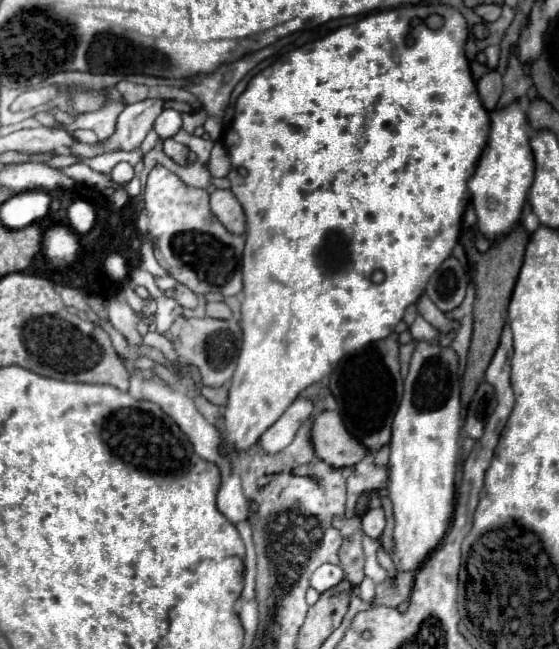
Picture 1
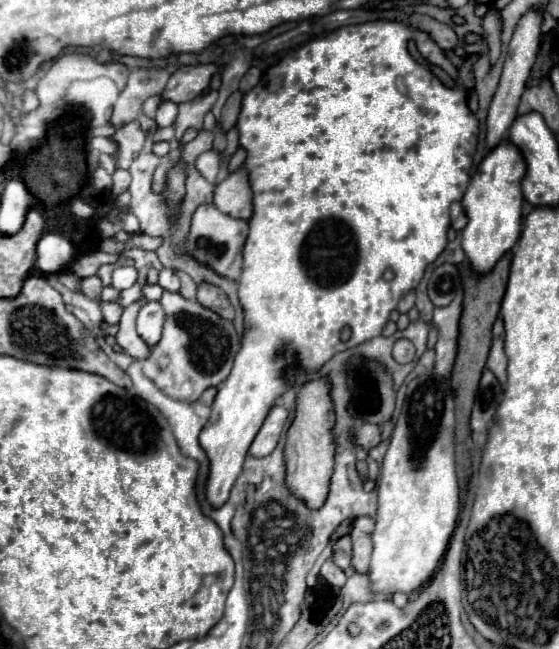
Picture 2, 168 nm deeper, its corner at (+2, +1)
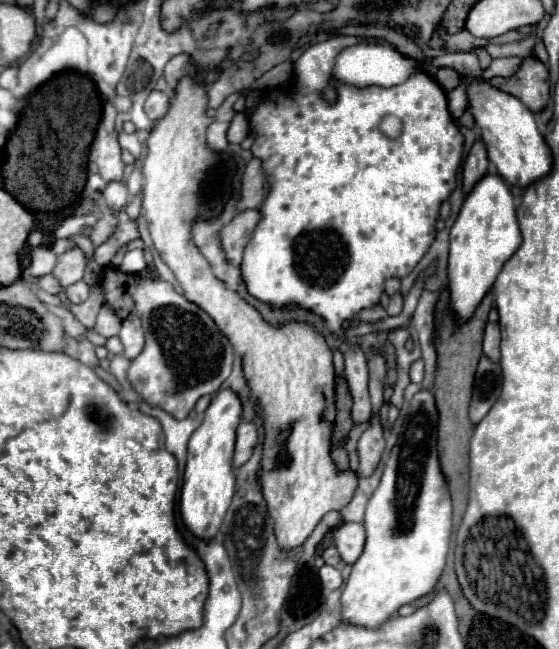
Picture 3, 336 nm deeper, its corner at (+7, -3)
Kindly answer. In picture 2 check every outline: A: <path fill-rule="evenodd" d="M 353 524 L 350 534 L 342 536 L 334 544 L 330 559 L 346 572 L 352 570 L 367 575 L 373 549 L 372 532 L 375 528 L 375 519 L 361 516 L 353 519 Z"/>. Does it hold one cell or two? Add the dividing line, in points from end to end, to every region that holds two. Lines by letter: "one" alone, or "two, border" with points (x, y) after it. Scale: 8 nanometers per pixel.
A: two, border (349, 535), (351, 540), (350, 566), (352, 569)

